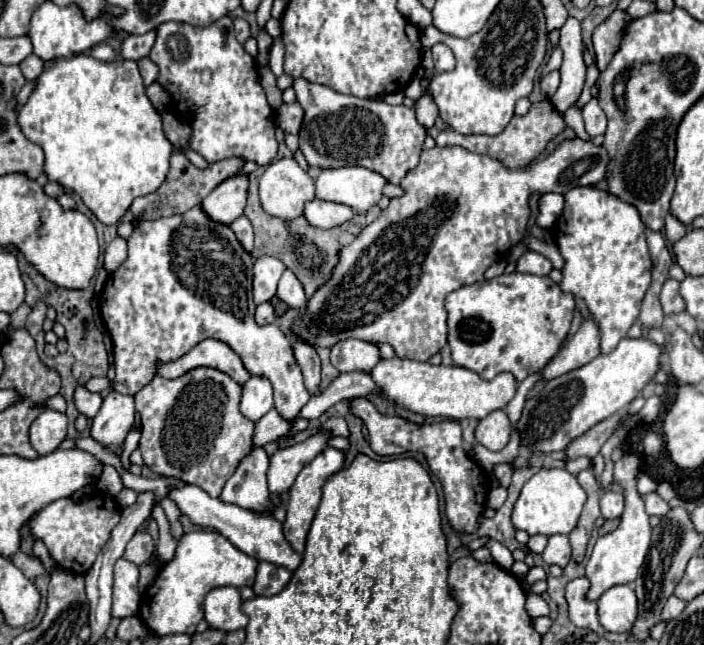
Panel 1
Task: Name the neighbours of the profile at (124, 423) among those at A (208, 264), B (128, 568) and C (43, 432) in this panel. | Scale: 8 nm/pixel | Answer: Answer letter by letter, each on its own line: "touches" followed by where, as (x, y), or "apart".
A: touches (121, 393)
B: apart
C: apart

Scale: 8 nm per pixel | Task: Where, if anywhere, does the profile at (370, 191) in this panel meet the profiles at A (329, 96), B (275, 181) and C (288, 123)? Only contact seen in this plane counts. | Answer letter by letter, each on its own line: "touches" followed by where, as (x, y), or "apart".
A: touches (358, 165)
B: touches (315, 188)
C: apart

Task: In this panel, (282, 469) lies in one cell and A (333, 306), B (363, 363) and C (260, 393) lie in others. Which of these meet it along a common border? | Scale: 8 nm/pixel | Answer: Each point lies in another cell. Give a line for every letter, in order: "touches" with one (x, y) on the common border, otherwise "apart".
A: apart
B: apart
C: apart

